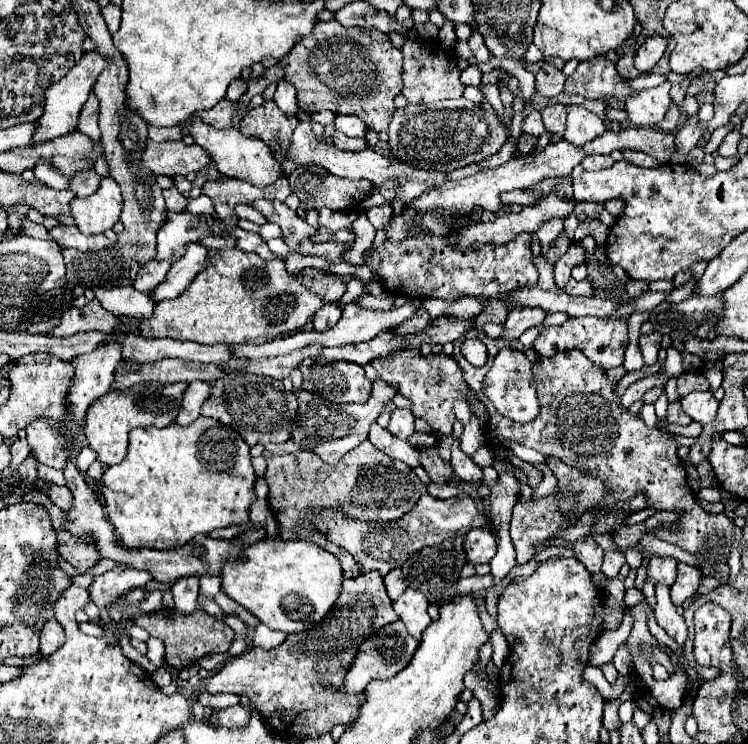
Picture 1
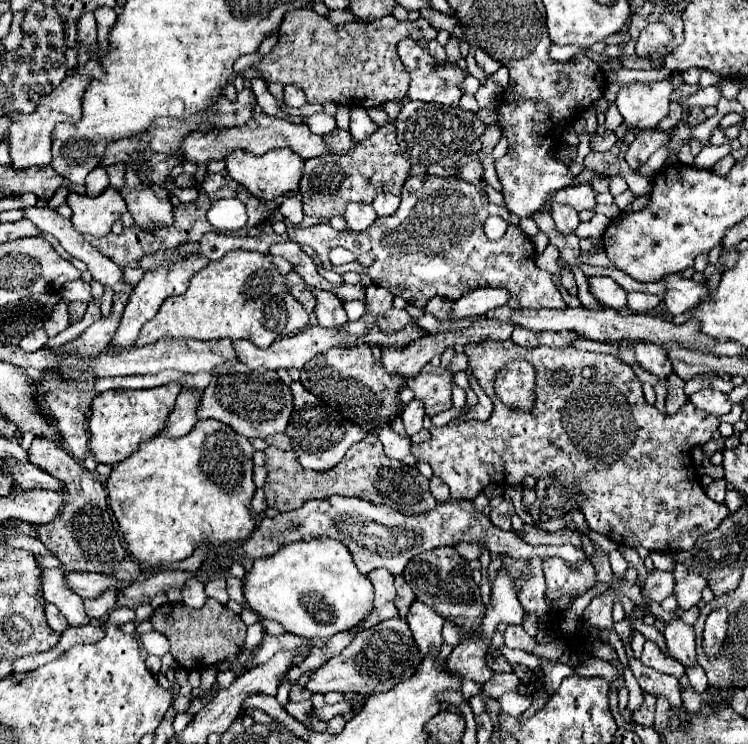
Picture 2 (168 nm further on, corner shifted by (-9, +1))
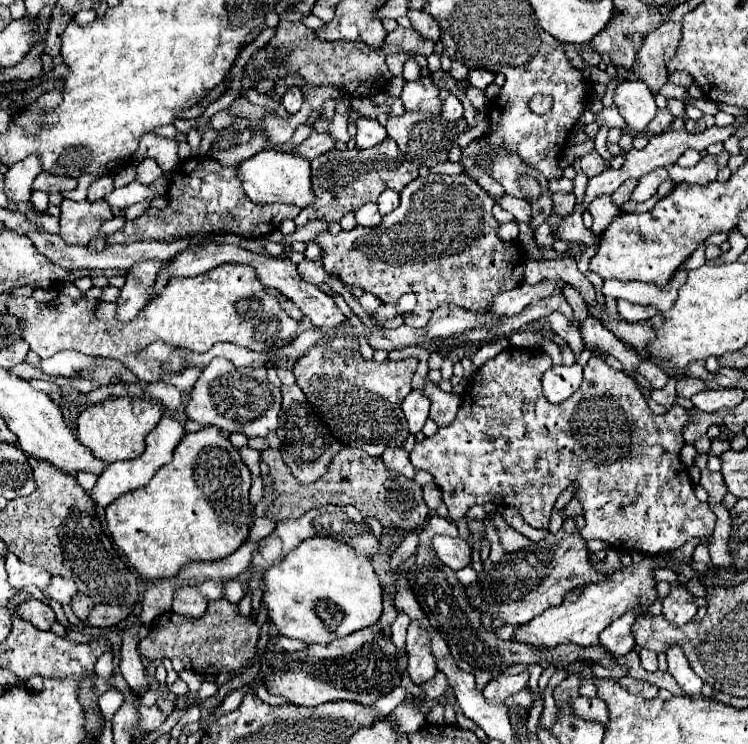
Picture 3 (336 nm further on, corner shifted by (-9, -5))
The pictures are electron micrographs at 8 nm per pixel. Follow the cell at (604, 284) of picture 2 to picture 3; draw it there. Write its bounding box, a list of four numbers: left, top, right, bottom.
[618,300,656,322]

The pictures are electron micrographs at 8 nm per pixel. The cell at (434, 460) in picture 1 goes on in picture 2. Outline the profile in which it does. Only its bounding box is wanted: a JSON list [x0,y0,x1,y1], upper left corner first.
[412,338,730,552]

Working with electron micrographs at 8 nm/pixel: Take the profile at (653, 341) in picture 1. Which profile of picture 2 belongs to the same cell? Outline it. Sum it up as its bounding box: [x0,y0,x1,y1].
[634,342,672,378]

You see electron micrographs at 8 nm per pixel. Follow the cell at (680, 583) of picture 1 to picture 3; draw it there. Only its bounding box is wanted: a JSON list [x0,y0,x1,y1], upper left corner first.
[662,584,698,626]

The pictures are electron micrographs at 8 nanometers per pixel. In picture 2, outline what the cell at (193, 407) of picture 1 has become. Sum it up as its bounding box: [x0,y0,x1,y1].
[162,390,200,438]

